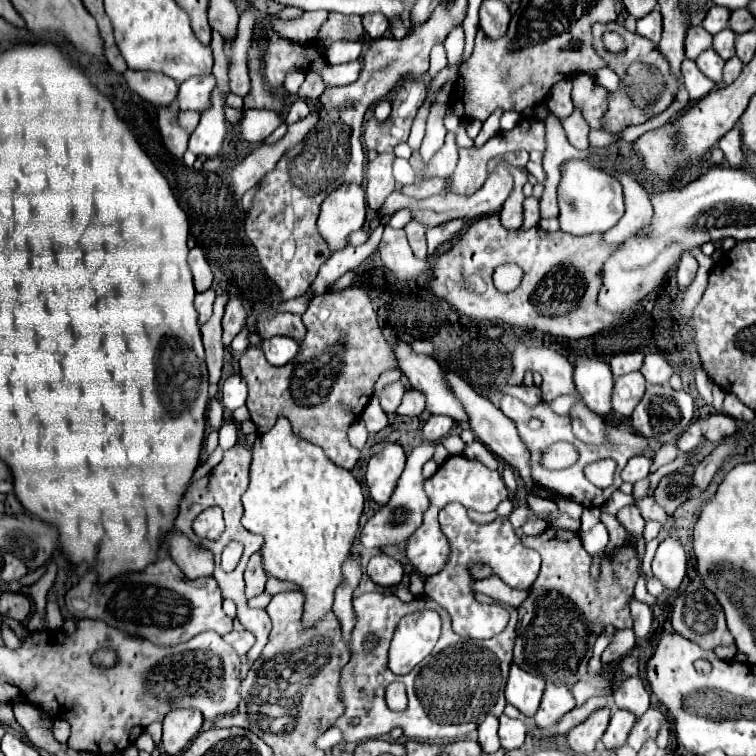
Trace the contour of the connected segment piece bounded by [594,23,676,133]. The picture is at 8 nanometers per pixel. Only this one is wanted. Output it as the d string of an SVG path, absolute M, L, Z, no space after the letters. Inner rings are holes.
M596 23L594 27L594 43L596 43L596 51L602 59L608 59L608 67L612 67L612 63L624 63L624 71L614 71L620 81L622 87L618 89L618 93L610 93L610 109L608 109L608 125L612 133L620 133L624 127L628 125L638 125L648 121L652 115L662 113L674 99L676 93L676 85L672 79L672 73L668 71L668 63L664 63L664 57L660 55L660 51L656 51L656 45L636 33L628 33L622 25L618 23ZM604 33L618 33L624 37L626 43L626 53L622 55L612 55L604 45L602 45L602 35Z

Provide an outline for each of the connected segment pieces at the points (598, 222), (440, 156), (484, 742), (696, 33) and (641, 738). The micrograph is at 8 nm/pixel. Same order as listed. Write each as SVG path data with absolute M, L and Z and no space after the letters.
M568 159L558 183L558 205L560 205L560 227L570 235L588 235L604 233L618 223L624 215L624 197L620 181L594 167L586 159Z
M448 133L445 138L444 147L432 157L428 169L426 169L426 177L448 177L454 173L456 163L458 163L458 147L455 137Z
M488 715L484 723L478 727L478 743L484 753L496 753L500 749L500 739L498 739L498 717Z
M692 27L688 31L688 41L686 41L686 57L696 59L702 51L712 47L712 35L704 27Z
M650 707L642 717L636 719L632 731L628 733L628 741L626 741L626 743L628 743L634 751L640 751L640 747L644 745L644 741L650 739L652 735L656 735L656 731L658 731L658 727L662 725L664 719L666 719L666 717L664 717L658 709L652 709L652 707Z

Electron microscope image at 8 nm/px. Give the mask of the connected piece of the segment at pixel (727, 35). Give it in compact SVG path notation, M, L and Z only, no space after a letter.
M724 29L724 31L720 31L720 33L714 35L714 51L724 61L728 61L730 57L734 57L734 39L736 39L736 35L730 29Z

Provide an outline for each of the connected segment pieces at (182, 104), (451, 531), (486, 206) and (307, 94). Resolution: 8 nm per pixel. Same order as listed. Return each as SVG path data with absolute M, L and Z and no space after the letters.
M212 73L204 75L204 77L186 79L180 85L178 99L176 99L180 111L198 111L198 113L202 113L204 109L208 109L208 99L210 99L210 93L212 93L214 85L216 85L216 79L214 79Z
M450 503L440 511L440 527L450 543L450 557L444 569L432 577L426 577L426 595L440 603L452 617L452 629L470 639L490 639L498 635L506 627L510 615L497 604L482 604L474 599L470 589L472 577L468 573L470 563L490 565L494 575L498 575L512 589L530 589L540 571L540 555L534 549L528 549L516 537L510 521L506 517L498 517L492 523L480 525L472 521L466 508L460 503Z
M498 161L496 169L490 173L490 177L486 179L486 183L482 185L482 189L478 189L474 195L456 195L456 193L448 193L448 195L434 195L434 197L428 197L428 199L422 199L422 201L414 201L412 197L404 195L404 193L392 193L384 207L378 211L380 215L386 215L386 213L396 213L398 209L406 207L412 211L414 219L426 227L432 227L432 225L440 225L440 223L446 223L446 221L454 221L454 219L462 219L462 221L474 221L474 219L480 219L480 217L488 217L488 215L496 215L504 201L508 199L510 191L514 187L514 179L508 171L508 167L504 165L504 161Z
M318 73L306 75L306 81L302 83L302 87L298 91L298 97L302 97L302 99L318 99L326 91L326 83L320 81L320 79L322 77Z

